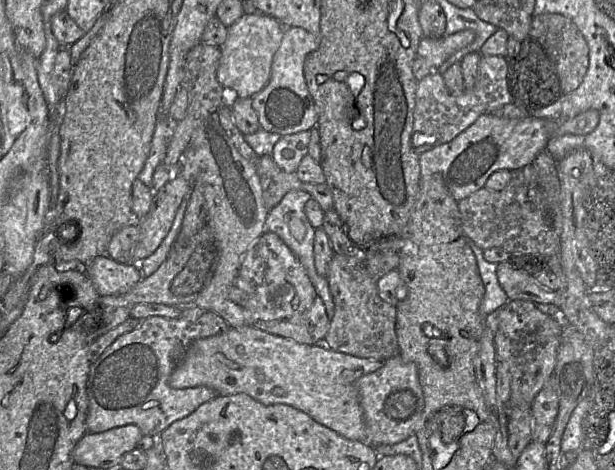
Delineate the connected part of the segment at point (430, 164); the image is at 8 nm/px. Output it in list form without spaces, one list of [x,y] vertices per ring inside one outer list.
[[[594,109],[564,121],[540,119],[532,115],[509,119],[484,114],[450,142],[419,154],[420,175],[421,178],[435,173],[441,175],[450,194],[459,202],[483,188],[492,173],[500,170],[514,172],[531,164],[540,152],[546,150],[552,137],[586,135],[596,128],[599,119],[599,112]]]

